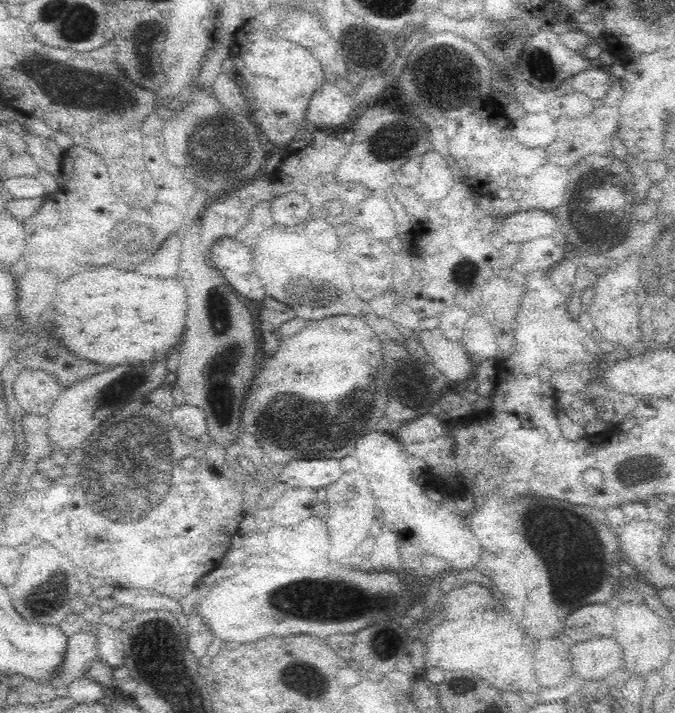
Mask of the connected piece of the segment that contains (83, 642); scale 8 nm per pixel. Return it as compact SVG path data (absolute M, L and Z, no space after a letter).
M83 631L68 637L68 649L63 663L59 666L54 680L48 683L55 687L67 686L76 678L85 675L90 663L97 658L97 644L96 632L93 631Z

